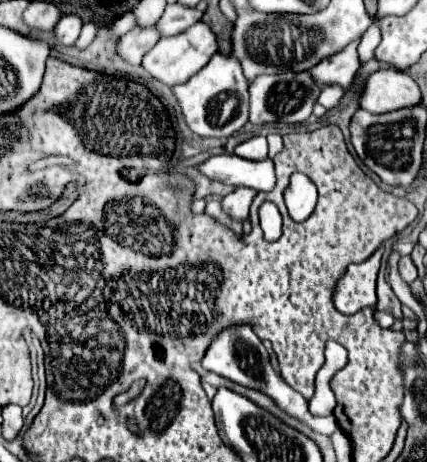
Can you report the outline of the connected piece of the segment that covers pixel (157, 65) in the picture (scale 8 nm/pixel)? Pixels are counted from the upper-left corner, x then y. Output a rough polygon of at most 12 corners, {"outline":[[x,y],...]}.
{"outline":[[195,23],[163,37],[141,67],[163,85],[185,83],[217,51]]}

